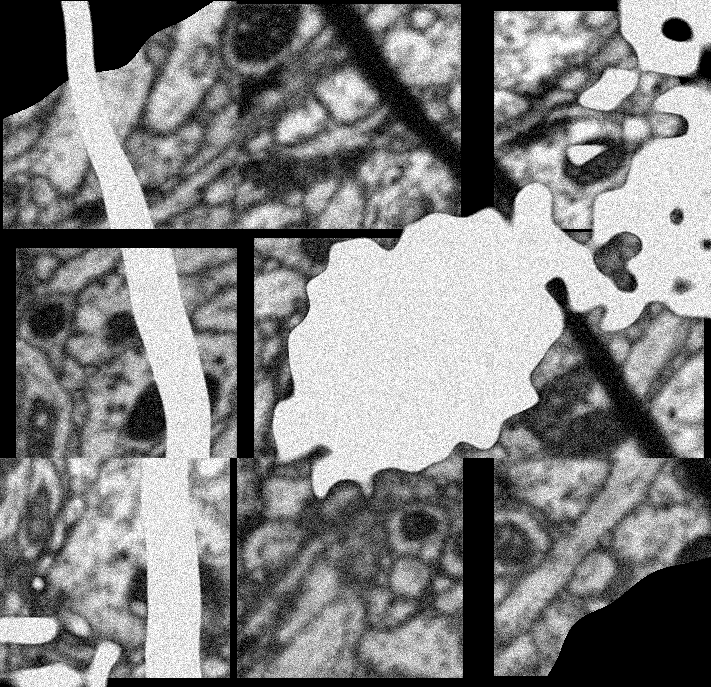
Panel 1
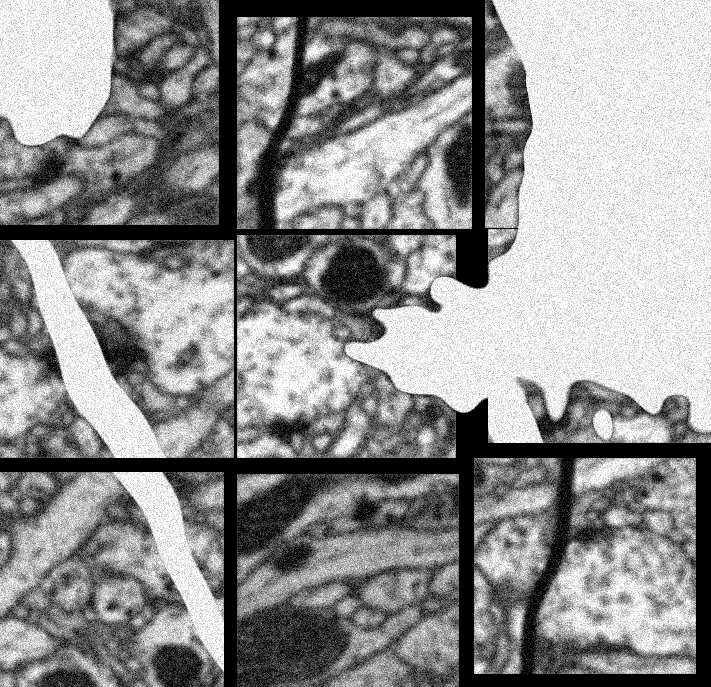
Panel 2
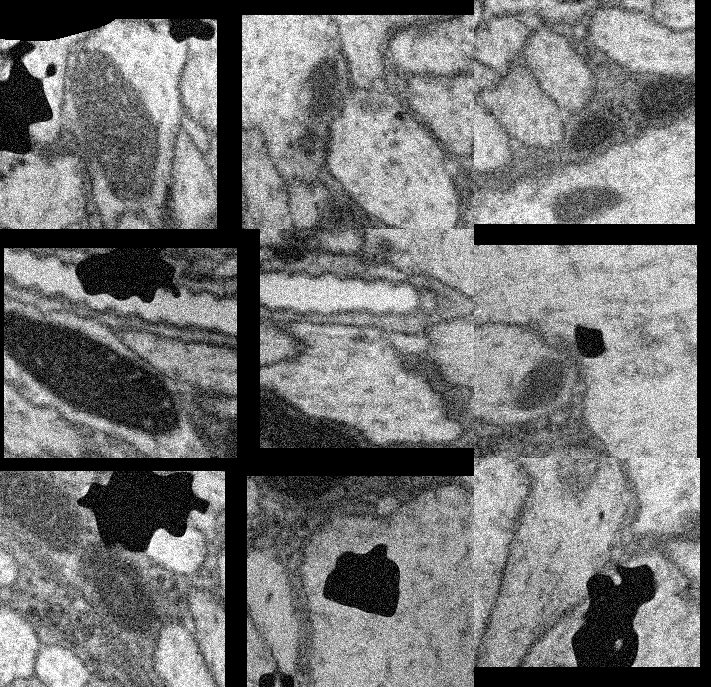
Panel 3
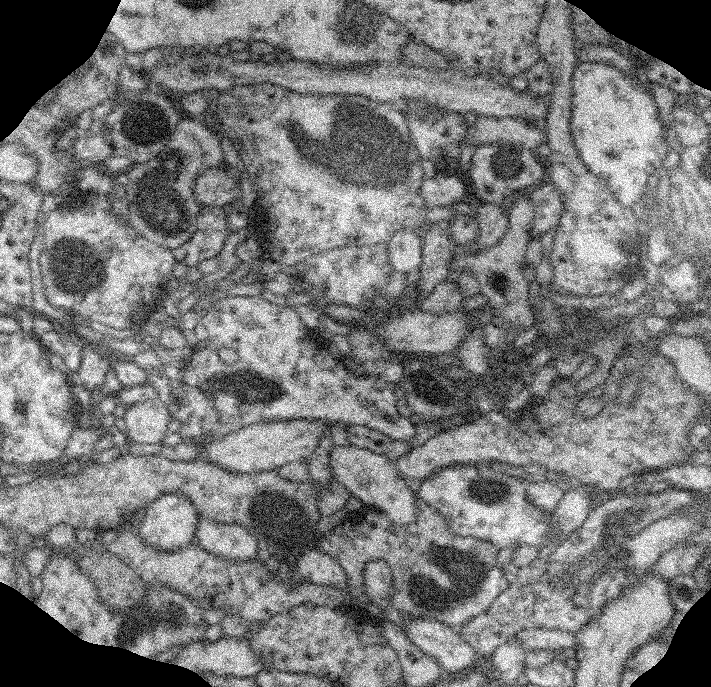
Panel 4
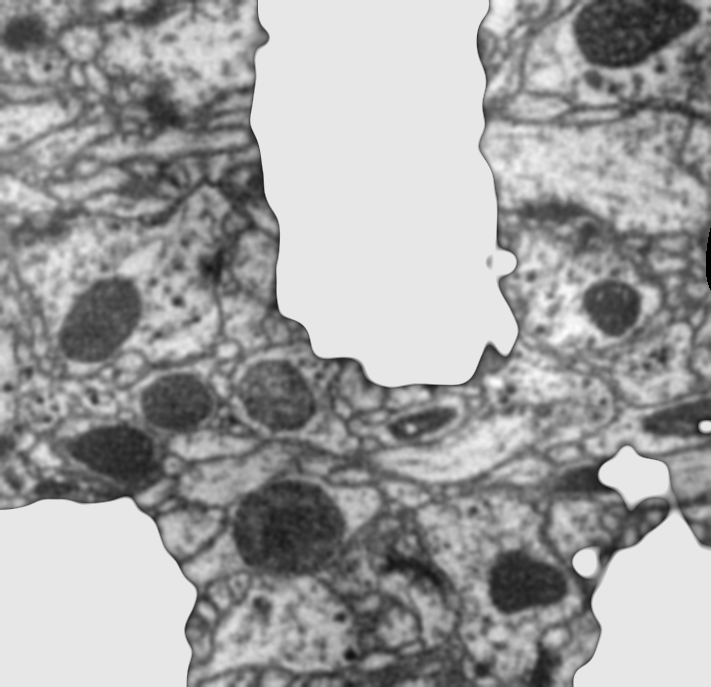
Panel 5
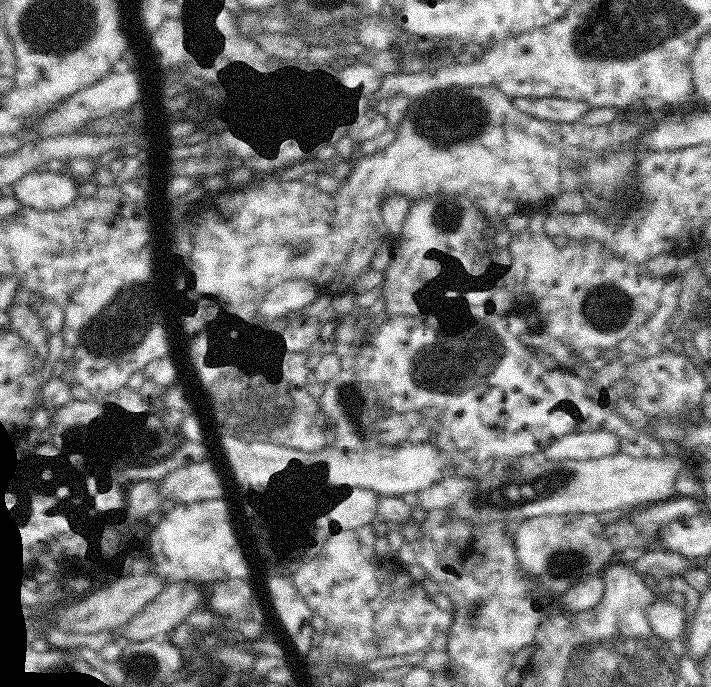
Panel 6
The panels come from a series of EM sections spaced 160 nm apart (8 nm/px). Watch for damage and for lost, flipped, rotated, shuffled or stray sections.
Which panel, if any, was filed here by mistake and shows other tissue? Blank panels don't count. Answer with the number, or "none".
3

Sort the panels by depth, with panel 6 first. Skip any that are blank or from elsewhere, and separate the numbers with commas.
6, 5, 2, 4, 1

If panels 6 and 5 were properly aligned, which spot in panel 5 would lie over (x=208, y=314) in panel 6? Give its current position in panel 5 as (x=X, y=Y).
(x=235, y=307)

